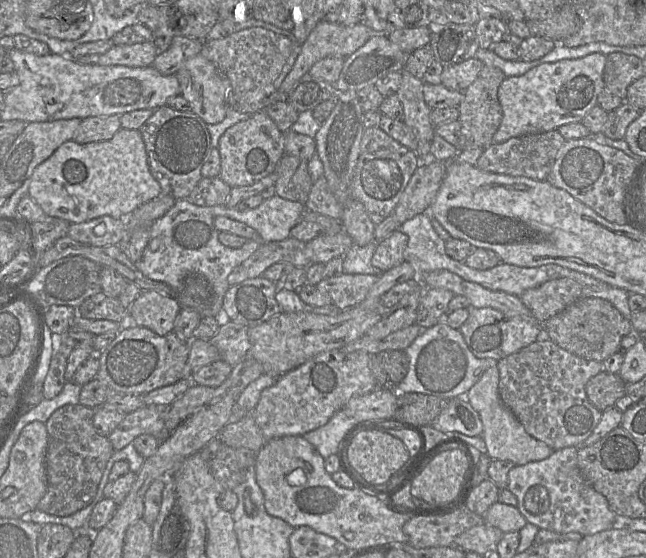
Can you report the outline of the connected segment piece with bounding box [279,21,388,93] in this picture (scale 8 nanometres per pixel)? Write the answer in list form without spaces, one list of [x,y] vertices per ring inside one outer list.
[[[321,21],[301,45],[301,51],[279,90],[287,93],[289,88],[319,60],[336,56],[346,58],[362,47],[371,37],[388,35],[379,33],[363,23],[345,26]]]

